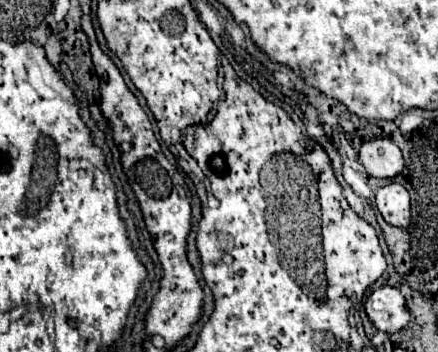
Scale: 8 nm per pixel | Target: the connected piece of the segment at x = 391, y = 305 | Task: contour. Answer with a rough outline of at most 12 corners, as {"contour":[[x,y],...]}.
{"contour":[[379,287],[365,301],[371,323],[385,333],[407,327],[405,297]]}

